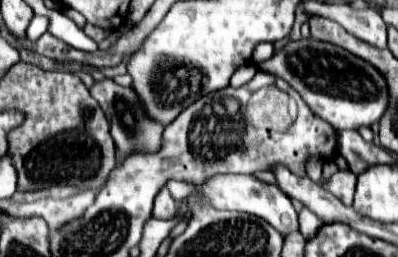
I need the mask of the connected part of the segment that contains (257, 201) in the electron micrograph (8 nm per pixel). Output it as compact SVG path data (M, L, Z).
M218 174L214 178L208 178L202 188L194 194L202 194L212 202L218 210L238 210L246 214L254 214L258 218L264 218L270 226L274 226L282 236L298 232L298 212L292 206L292 200L274 184L266 184L258 180L256 176L238 176L238 174Z

